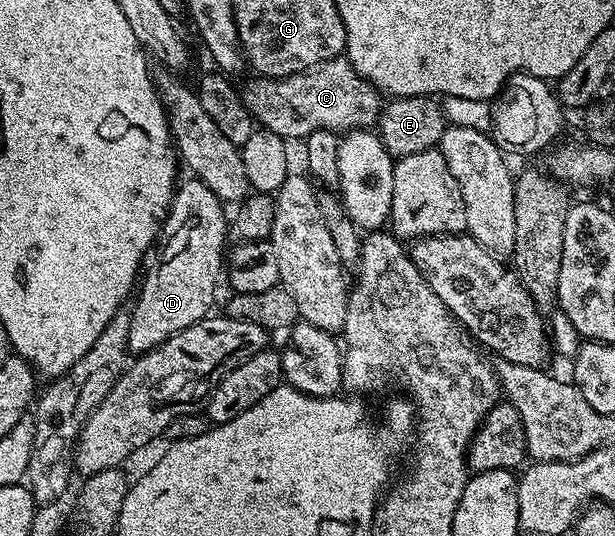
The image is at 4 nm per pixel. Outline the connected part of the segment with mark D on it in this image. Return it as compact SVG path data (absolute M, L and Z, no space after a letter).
M194 178L188 181L188 184L180 183L171 197L171 206L167 210L169 227L166 229L164 256L147 277L142 277L139 297L138 292L134 297L135 308L130 309L128 353L152 352L158 344L163 344L173 334L193 326L212 311L215 283L221 280L225 268L229 216L223 213L224 201L219 200L217 194L209 190L209 186Z

